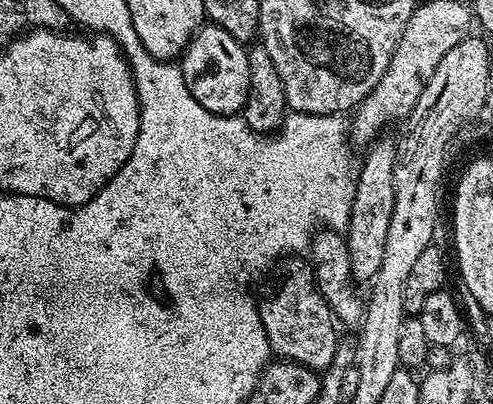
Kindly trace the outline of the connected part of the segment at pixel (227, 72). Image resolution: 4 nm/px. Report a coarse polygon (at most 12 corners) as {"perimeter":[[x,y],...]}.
{"perimeter":[[204,23],[181,53],[183,82],[205,110],[242,113],[248,49]]}

